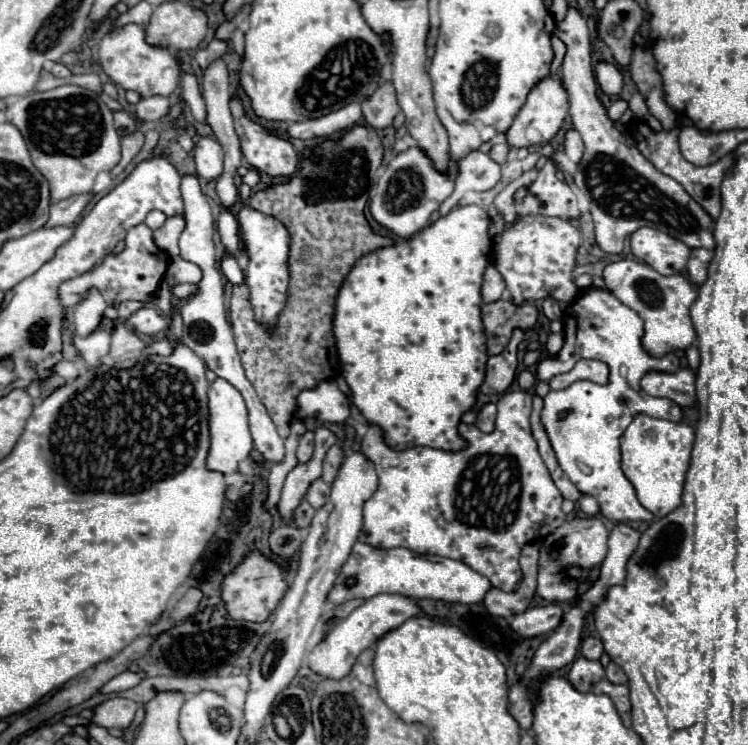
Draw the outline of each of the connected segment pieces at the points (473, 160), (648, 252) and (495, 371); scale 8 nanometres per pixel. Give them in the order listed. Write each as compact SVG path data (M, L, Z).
M475 150L467 154L465 158L457 160L457 176L455 176L455 190L453 194L441 204L439 214L445 216L449 214L463 198L465 192L469 190L489 190L493 188L501 178L501 166L493 162L487 154Z
M639 228L631 234L631 252L641 260L653 266L659 274L671 276L679 274L689 260L689 248L671 238L665 232L653 228Z
M515 328L507 348L497 356L487 358L485 380L479 386L479 392L487 394L487 396L499 396L511 386L511 382L515 378L515 368L517 368L517 344L521 340L523 340L523 332L521 332L521 328Z

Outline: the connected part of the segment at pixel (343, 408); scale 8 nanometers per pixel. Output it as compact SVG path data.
M335 378L321 382L313 390L299 394L297 418L317 418L321 422L343 422L349 418L349 398L339 390Z

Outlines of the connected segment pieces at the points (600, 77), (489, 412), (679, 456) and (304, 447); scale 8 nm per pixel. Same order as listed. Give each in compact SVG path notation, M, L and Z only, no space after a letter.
M601 60L601 62L597 62L597 66L593 70L595 70L595 80L597 80L603 94L611 94L611 96L621 94L625 78L623 78L623 72L617 64Z
M487 402L479 412L477 412L477 420L475 420L475 426L483 432L491 432L493 430L493 422L495 422L495 414L497 414L497 408L493 402Z
M639 414L621 434L621 470L633 484L637 500L653 516L663 518L681 504L685 474L691 460L695 430L689 422L671 422Z
M305 432L299 440L299 448L297 448L297 460L303 464L303 462L309 462L313 454L313 432Z

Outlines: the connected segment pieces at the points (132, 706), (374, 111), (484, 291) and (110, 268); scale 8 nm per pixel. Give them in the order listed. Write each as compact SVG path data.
M109 698L93 708L93 722L105 728L127 728L135 718L137 704L127 698Z
M385 82L377 88L365 102L363 102L363 116L367 124L373 128L387 128L391 126L393 118L399 112L399 104L395 98L395 88L391 82Z
M489 264L485 268L485 274L483 274L483 284L481 284L481 298L483 302L495 302L501 298L505 290L505 282L501 278L501 274Z
M137 224L133 230L129 230L125 238L127 246L119 256L107 256L101 266L93 268L91 272L65 280L59 286L59 302L61 306L77 306L79 300L85 296L85 292L95 286L101 290L103 298L107 304L119 304L123 300L141 300L141 302L151 302L153 294L159 288L161 276L167 270L167 258L165 254L155 246L153 242L153 232L145 224Z

